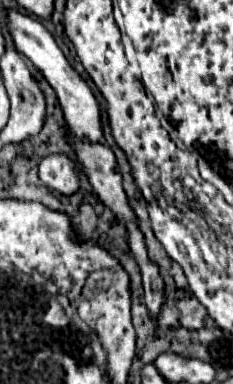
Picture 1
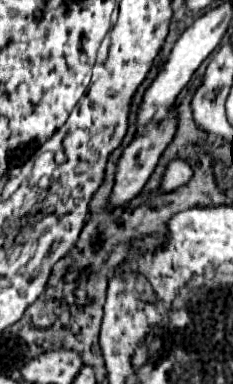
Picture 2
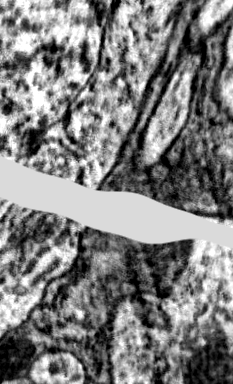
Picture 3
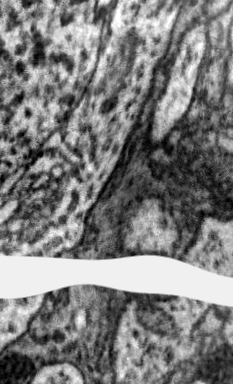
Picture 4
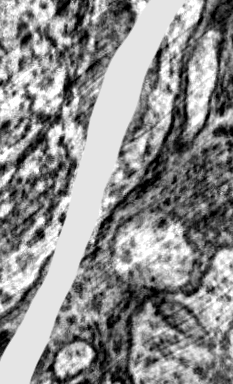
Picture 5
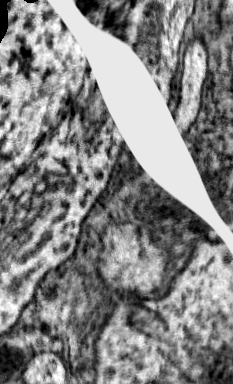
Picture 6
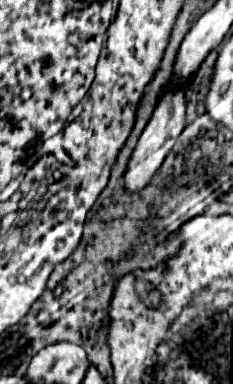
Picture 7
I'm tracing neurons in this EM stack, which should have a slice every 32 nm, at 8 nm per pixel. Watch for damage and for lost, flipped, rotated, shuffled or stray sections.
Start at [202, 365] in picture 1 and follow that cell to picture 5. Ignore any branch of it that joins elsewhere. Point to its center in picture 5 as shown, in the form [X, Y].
[75, 357]

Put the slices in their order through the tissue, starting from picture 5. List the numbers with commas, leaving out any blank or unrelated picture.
5, 6, 4, 3, 7, 2, 1

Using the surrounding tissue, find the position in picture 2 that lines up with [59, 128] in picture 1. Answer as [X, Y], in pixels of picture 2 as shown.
[173, 128]

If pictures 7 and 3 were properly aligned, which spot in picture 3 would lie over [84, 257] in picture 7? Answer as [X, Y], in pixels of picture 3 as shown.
[80, 274]

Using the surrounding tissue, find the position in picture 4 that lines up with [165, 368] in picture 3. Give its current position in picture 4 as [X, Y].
[166, 370]

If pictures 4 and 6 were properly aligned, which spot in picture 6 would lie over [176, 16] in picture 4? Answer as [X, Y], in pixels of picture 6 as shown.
[182, 33]

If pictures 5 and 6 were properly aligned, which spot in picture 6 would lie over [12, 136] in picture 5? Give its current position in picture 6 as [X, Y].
[7, 154]

